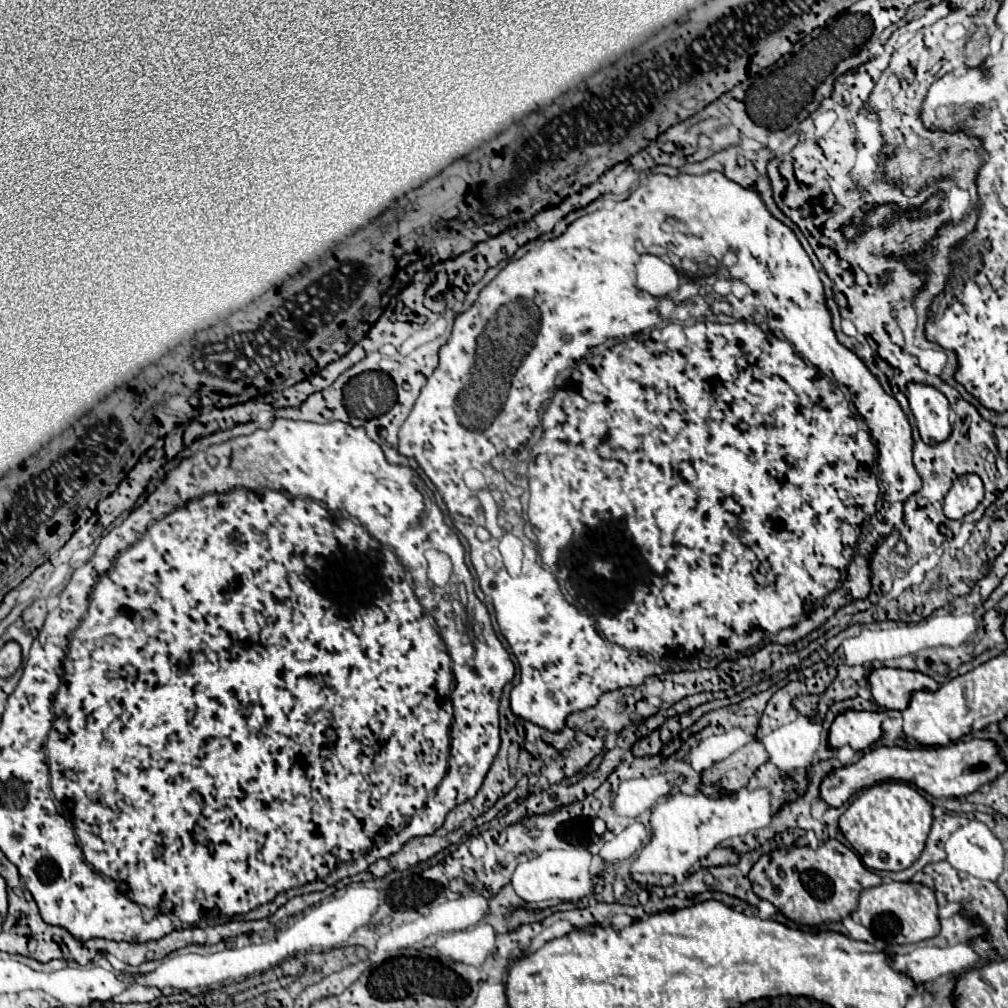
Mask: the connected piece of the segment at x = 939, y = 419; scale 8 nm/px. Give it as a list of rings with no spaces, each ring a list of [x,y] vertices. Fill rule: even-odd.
[[[909,384],[907,400],[915,416],[919,436],[925,444],[939,444],[951,434],[949,402],[947,398],[927,384]]]

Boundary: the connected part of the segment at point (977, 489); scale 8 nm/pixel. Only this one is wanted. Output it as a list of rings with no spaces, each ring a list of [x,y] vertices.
[[[965,474],[957,478],[945,496],[943,514],[951,520],[961,520],[965,514],[973,512],[983,500],[983,482],[975,474]]]

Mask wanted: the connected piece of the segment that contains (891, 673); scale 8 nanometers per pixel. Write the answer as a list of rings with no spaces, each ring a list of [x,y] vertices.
[[[897,668],[873,670],[869,676],[869,686],[875,702],[889,710],[907,708],[911,694],[915,690],[935,692],[939,688],[939,684],[923,672],[897,670]]]

